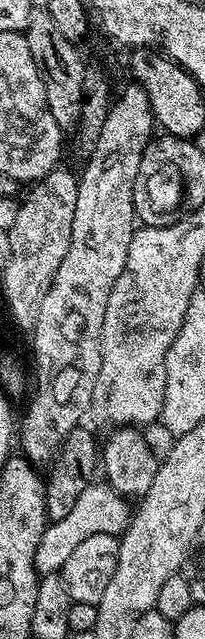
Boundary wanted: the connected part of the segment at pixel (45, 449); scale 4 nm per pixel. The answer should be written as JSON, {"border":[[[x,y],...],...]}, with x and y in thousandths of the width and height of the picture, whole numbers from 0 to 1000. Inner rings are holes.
{"border":[[[634,131],[600,142],[576,142],[571,152],[546,158],[541,172],[512,183],[512,194],[493,194],[493,207],[473,213],[473,219],[439,230],[444,249],[405,260],[405,272],[380,274],[385,293],[376,294],[376,332],[356,332],[356,369],[337,376],[337,394],[317,394],[317,407],[298,407],[298,419],[278,419],[278,432],[259,432],[259,444],[239,451],[239,457],[220,457],[220,469],[200,469],[200,488],[180,493],[180,507],[151,529],[151,548],[171,552],[171,585],[161,579],[161,609],[146,612],[141,621],[127,624],[132,643],[112,648],[112,662],[88,662],[83,667],[83,698],[102,703],[107,715],[127,717],[156,726],[244,726],[268,720],[268,709],[298,701],[298,695],[317,689],[317,682],[337,682],[337,676],[356,676],[366,668],[410,659],[405,653],[424,648],[424,640],[449,640],[454,624],[463,623],[463,603],[483,598],[483,584],[493,582],[493,570],[502,568],[502,546],[493,545],[493,513],[512,507],[512,476],[532,476],[532,457],[551,457],[551,444],[571,444],[571,432],[590,432],[590,426],[610,419],[610,407],[629,401],[629,376],[659,368],[668,358],[668,343],[659,338],[659,315],[649,313],[649,300],[659,299],[659,277],[678,274],[678,258],[698,249],[698,239],[722,222],[746,214],[746,205],[761,202],[766,192],[737,164],[727,163],[727,150],[707,144],[707,138],[673,131]]]}

